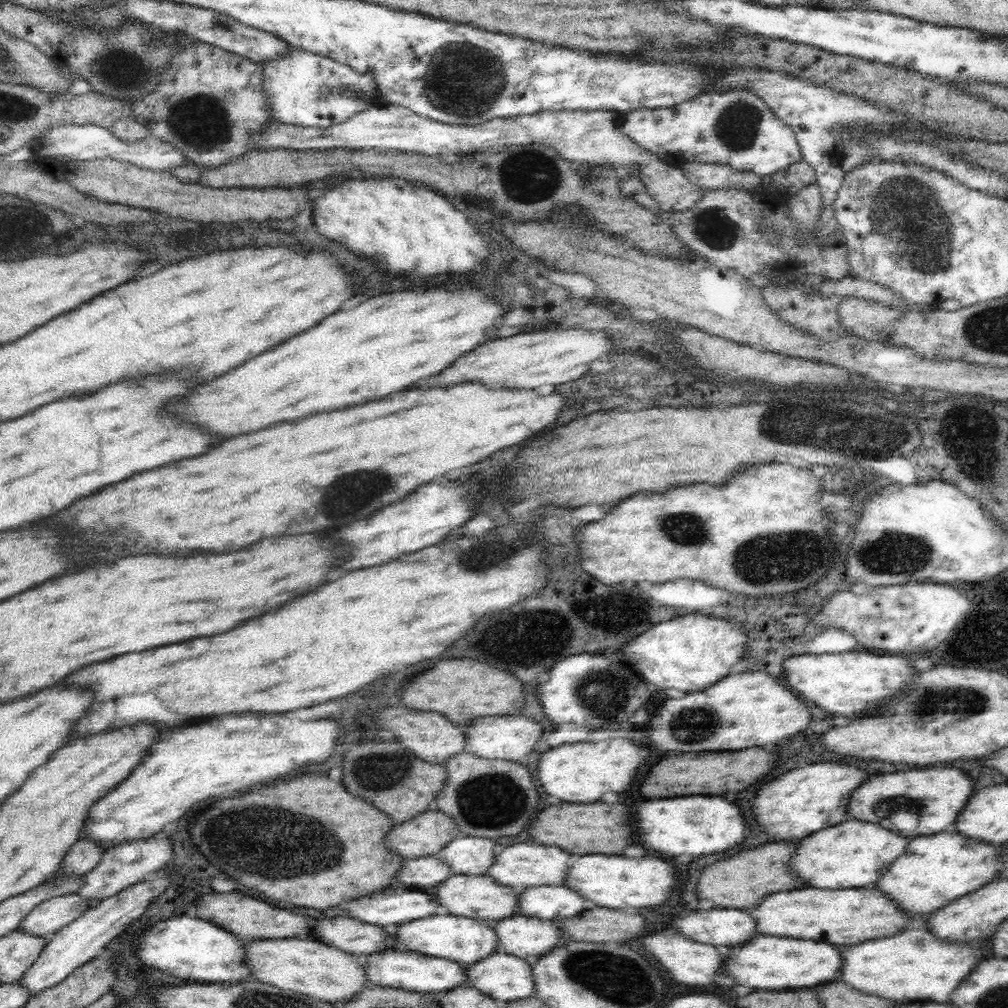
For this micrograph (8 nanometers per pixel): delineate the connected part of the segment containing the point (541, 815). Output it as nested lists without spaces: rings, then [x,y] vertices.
[[[562,802],[548,806],[536,814],[536,820],[528,826],[528,836],[535,845],[558,846],[570,854],[616,854],[630,844],[630,810],[622,804],[572,804]]]

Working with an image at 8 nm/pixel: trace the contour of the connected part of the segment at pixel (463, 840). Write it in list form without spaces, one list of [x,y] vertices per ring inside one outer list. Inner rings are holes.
[[[460,835],[440,851],[450,875],[482,876],[500,849],[496,841]]]

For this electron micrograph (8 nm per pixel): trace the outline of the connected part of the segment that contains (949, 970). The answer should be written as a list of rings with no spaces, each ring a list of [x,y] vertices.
[[[921,926],[904,928],[885,937],[866,939],[855,945],[843,945],[839,948],[842,956],[842,966],[838,970],[840,980],[844,984],[854,986],[858,992],[871,994],[884,1000],[892,1001],[894,1004],[901,1003],[940,1003],[947,1004],[951,990],[962,982],[962,979],[980,962],[980,952],[972,950],[970,946],[948,946],[932,936]]]

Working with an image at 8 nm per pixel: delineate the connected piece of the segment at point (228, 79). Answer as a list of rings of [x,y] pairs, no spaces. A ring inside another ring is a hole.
[[[199,41],[174,54],[168,74],[164,76],[158,90],[141,99],[153,103],[152,118],[142,125],[151,136],[170,143],[170,146],[183,154],[186,163],[192,163],[204,171],[235,163],[240,156],[247,156],[254,150],[266,149],[254,147],[254,140],[256,134],[268,130],[270,124],[279,123],[274,113],[268,109],[268,100],[264,89],[264,65]]]

